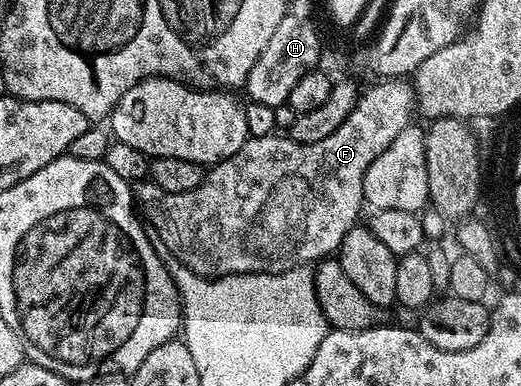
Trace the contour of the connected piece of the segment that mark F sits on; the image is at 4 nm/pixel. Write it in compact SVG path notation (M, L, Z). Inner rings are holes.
M380 80L357 97L356 106L326 140L298 144L279 133L247 138L234 156L215 163L198 188L190 192L162 192L151 180L135 183L134 202L155 237L177 258L181 266L204 278L225 278L231 274L284 274L296 266L315 264L340 249L343 238L357 225L356 217L364 201L366 168L386 148L390 140L413 121L416 92L404 80Z

